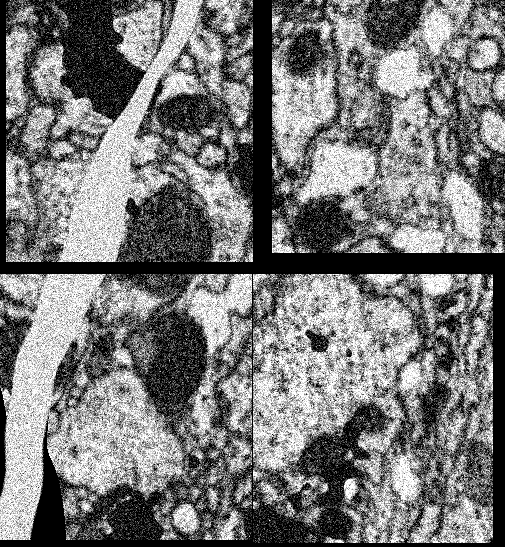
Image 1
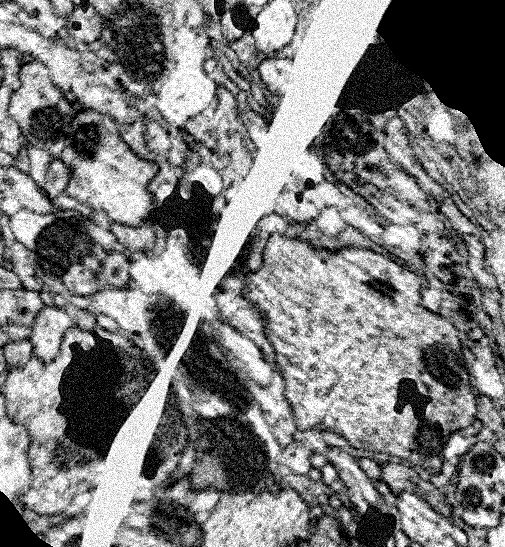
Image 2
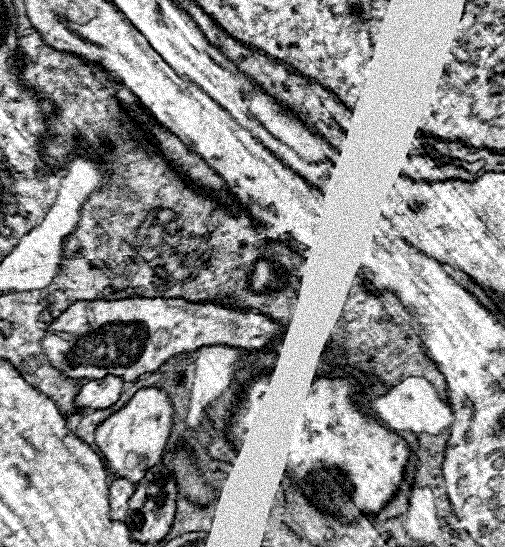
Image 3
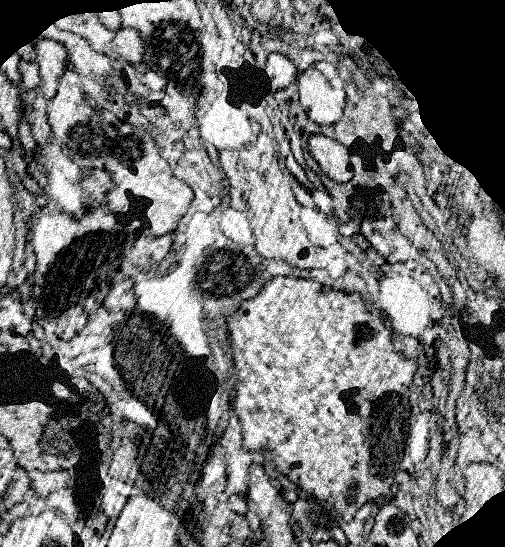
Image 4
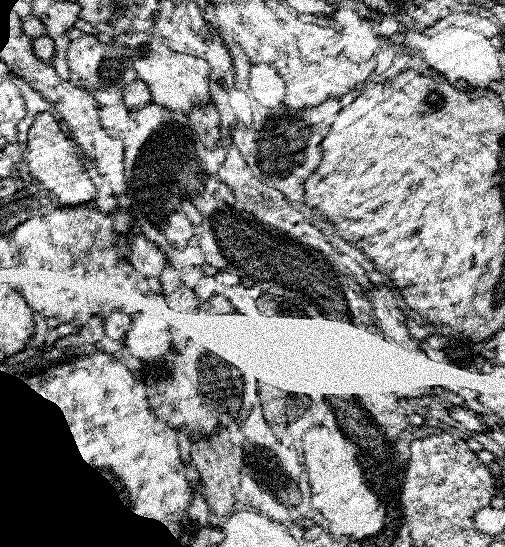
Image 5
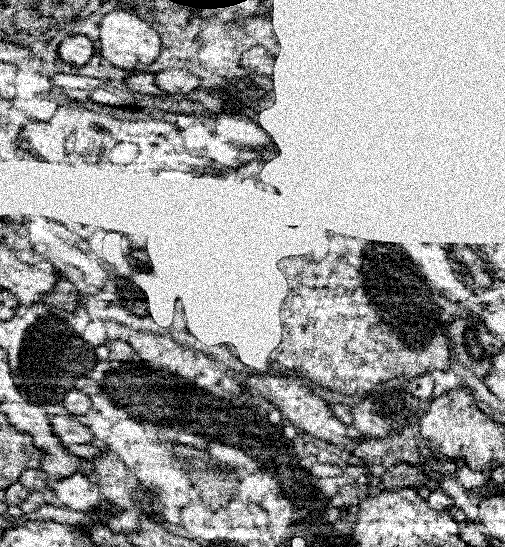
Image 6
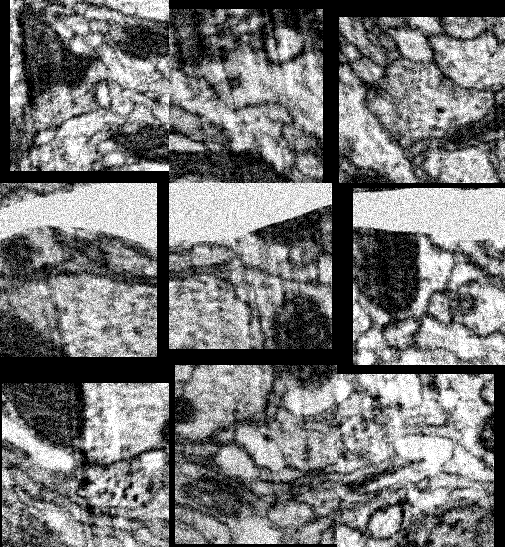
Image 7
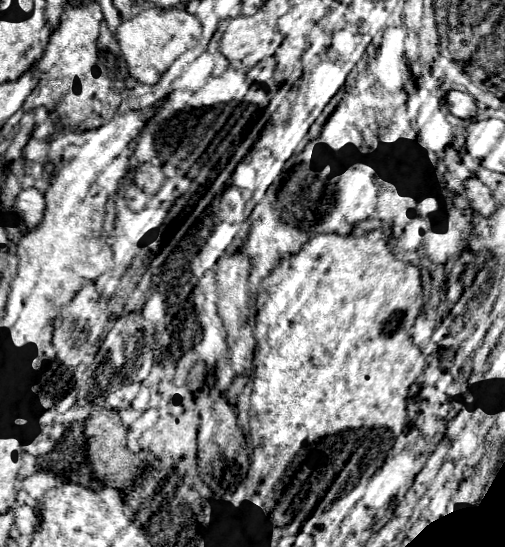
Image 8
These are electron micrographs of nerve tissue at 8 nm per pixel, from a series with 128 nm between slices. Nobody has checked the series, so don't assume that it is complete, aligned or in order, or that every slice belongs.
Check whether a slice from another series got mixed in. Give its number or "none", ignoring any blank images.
3

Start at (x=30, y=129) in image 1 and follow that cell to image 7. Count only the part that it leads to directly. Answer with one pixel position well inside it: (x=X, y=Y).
(x=418, y=104)

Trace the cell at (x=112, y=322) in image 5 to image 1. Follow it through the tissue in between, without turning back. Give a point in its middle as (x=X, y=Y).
(x=60, y=150)

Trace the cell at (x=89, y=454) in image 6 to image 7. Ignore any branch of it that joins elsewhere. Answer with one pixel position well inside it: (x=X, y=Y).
(x=276, y=112)

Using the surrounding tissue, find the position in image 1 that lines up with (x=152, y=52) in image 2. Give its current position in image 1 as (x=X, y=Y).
(x=407, y=10)

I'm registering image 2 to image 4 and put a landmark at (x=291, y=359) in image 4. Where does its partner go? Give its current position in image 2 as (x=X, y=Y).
(x=321, y=325)

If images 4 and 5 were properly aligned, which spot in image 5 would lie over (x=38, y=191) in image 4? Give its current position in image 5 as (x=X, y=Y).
(x=91, y=127)

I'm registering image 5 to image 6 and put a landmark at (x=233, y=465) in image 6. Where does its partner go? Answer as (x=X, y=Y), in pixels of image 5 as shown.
(x=297, y=309)

